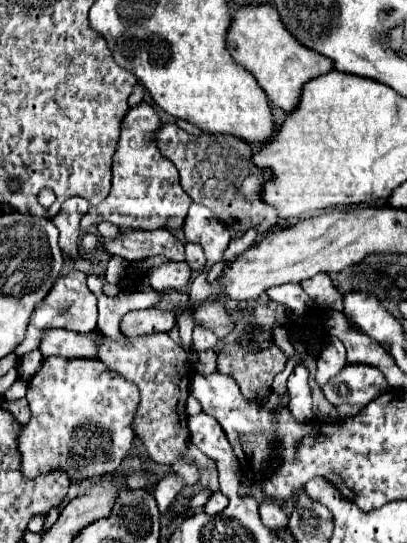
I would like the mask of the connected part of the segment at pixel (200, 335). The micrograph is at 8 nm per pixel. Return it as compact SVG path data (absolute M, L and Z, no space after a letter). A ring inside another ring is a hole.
M195 326L195 330L193 330L193 350L195 350L195 352L215 348L217 342L219 342L219 338L217 338L209 328Z

